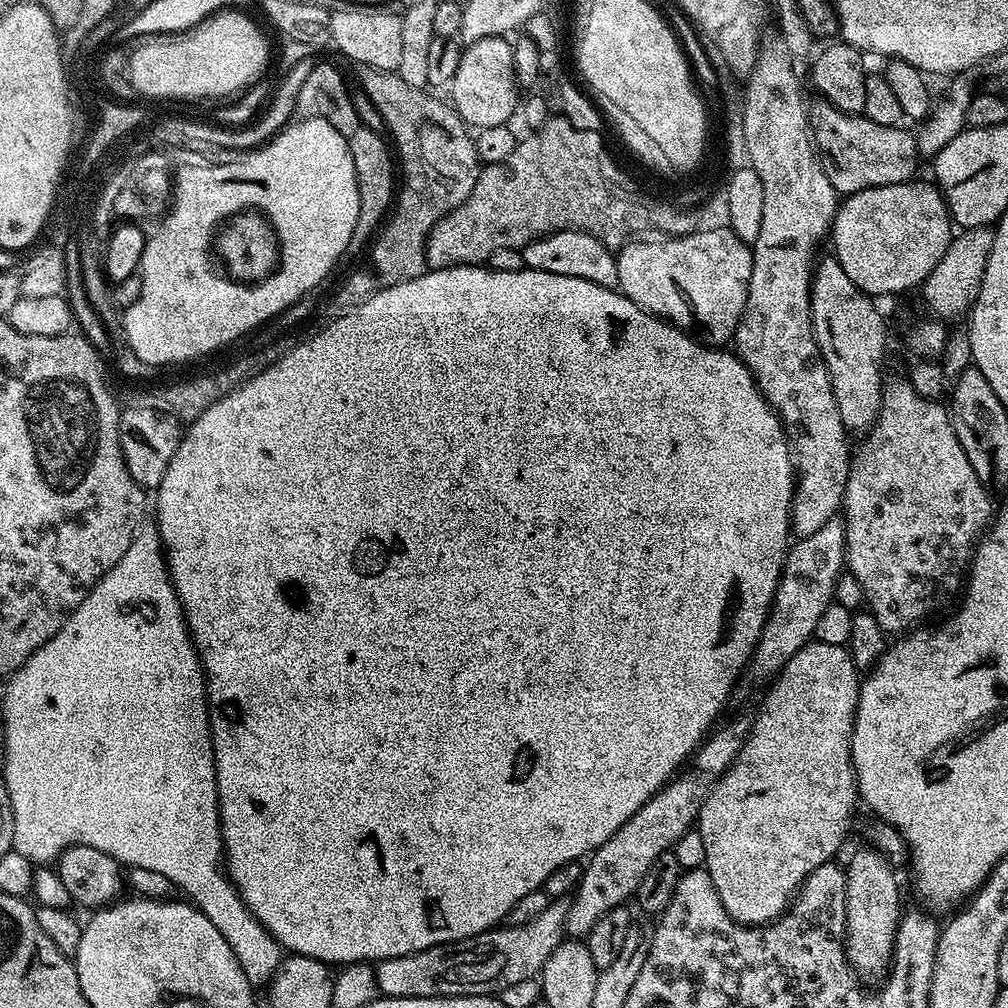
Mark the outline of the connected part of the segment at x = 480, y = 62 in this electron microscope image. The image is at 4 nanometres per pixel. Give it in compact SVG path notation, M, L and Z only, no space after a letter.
M491 36L467 45L461 51L458 70L450 85L450 103L469 129L479 130L508 124L518 108L518 85L514 74L512 44L505 37Z

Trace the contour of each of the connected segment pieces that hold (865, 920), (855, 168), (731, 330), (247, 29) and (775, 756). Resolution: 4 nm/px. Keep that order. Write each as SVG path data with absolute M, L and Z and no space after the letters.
M862 846L846 867L846 914L848 931L846 933L846 951L848 963L851 964L861 981L876 980L880 982L887 977L892 966L892 953L896 951L896 931L900 925L902 907L900 908L900 884L896 881L897 869L875 846Z
M823 98L809 103L808 126L824 173L838 194L901 184L917 175L916 163L922 160L920 149L916 147L915 135L904 126L878 126L878 122L870 122L862 114L843 112Z
M705 227L694 234L666 236L663 238L633 238L615 253L618 266L618 288L630 302L642 306L647 312L671 320L677 328L703 340L705 344L724 346L735 337L740 316L744 313L750 274L752 273L752 249L743 244L732 229Z
M225 10L223 12L216 12L212 16L207 16L201 24L195 24L193 28L187 28L184 32L169 32L155 37L152 44L142 46L137 43L131 49L132 55L136 60L130 62L130 74L136 76L136 81L145 91L161 91L165 94L182 94L184 92L228 92L232 90L235 94L240 94L245 91L249 86L255 84L264 75L264 67L268 64L268 40L260 33L260 28L248 16L243 16L245 13L240 10Z
M817 639L805 644L784 663L784 667L771 681L772 689L769 690L768 697L765 698L764 705L760 708L760 713L755 713L752 733L744 741L743 750L738 754L736 761L728 767L727 774L712 787L712 793L706 798L698 821L698 831L702 834L702 842L706 842L704 868L714 882L714 890L718 890L718 898L722 898L722 906L726 906L730 916L740 924L763 926L779 920L785 912L789 911L805 878L814 870L818 870L818 866L829 863L844 846L844 841L849 839L848 823L851 822L852 815L856 812L856 804L858 805L856 770L852 761L852 731L856 722L856 707L860 697L861 683L861 669L856 667L856 663L852 661L852 653L845 645L827 644Z

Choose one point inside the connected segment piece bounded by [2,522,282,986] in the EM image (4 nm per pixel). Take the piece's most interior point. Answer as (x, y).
(107, 741)

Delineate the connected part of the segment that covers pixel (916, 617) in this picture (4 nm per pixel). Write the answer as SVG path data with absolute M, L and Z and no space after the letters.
M889 379L884 385L880 413L871 428L868 429L860 449L851 453L852 465L848 467L848 481L846 482L846 494L842 505L842 523L844 526L844 546L846 549L846 568L854 577L858 578L864 591L864 599L873 616L876 617L878 626L882 626L885 634L908 634L917 626L923 625L927 616L940 612L952 599L955 601L961 595L966 584L966 577L970 572L972 553L976 551L977 543L981 536L985 535L990 521L994 516L994 504L989 489L974 474L974 466L970 466L970 458L966 458L966 450L962 450L962 442L958 442L958 434L954 434L952 418L947 407L943 408L940 400L931 400L918 394L914 390L911 379Z

